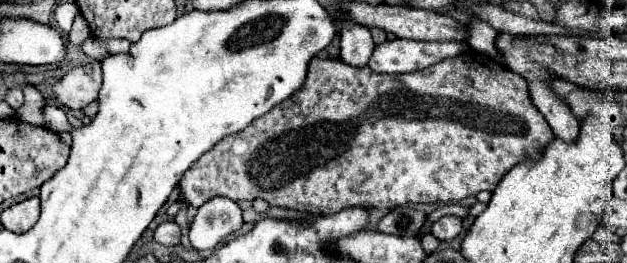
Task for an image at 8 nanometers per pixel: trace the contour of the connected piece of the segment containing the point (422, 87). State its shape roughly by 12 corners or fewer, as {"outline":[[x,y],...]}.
{"outline":[[473,49],[305,85],[181,177],[307,215],[493,191],[553,135]]}

